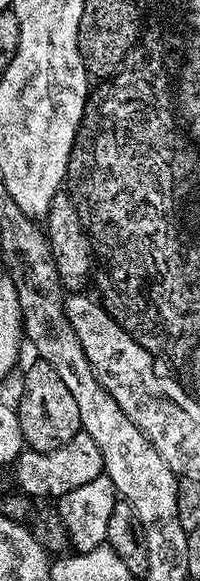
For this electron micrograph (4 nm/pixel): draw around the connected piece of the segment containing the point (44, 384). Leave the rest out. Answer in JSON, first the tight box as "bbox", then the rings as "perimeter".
{"bbox":[16,359,81,452],"perimeter":[[[38,359],[30,363],[26,370],[28,371],[23,380],[23,392],[16,407],[17,419],[20,422],[20,430],[23,432],[26,447],[43,452],[58,450],[59,447],[69,443],[81,429],[79,406],[75,401],[75,396],[72,396],[71,392],[68,391],[67,384],[60,379],[59,372],[55,371],[49,362]]]}

